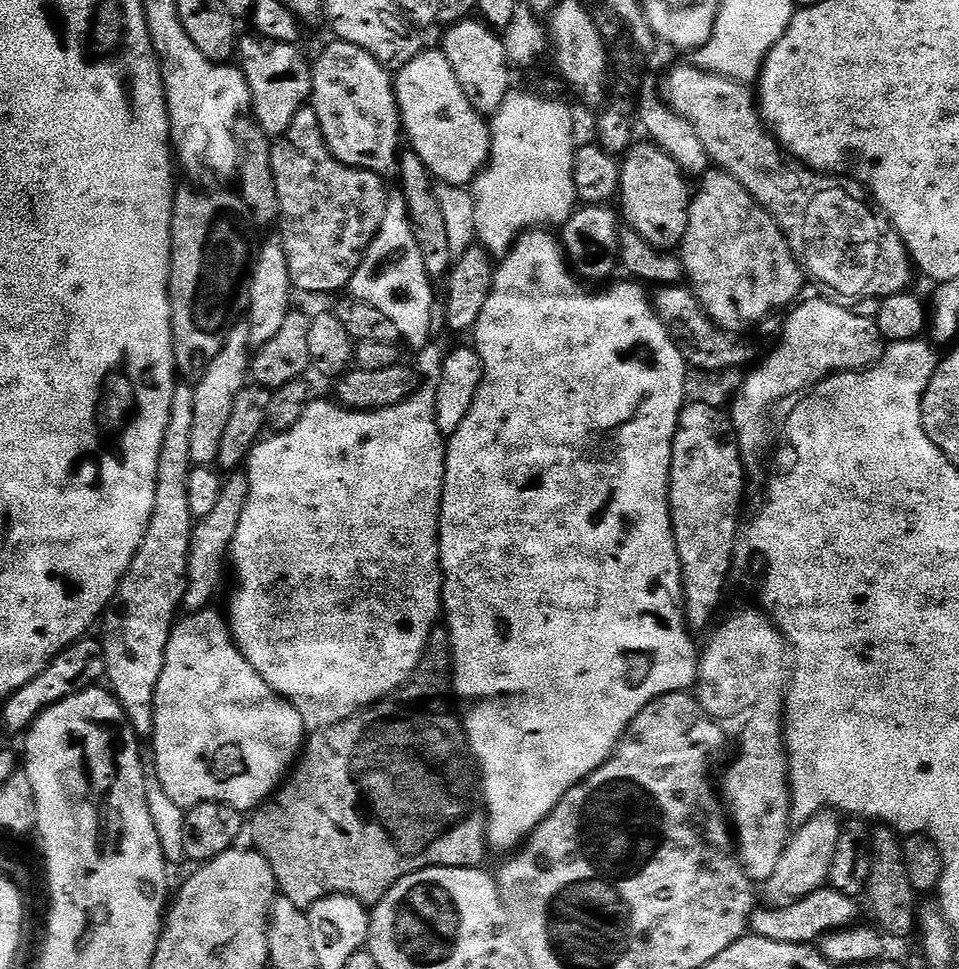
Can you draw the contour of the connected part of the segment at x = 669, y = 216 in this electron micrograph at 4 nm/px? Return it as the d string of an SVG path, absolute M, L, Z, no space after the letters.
M633 143L622 157L618 208L623 223L642 234L650 246L676 250L686 234L693 193L690 188L688 192L689 181L681 172L678 162L674 162L674 158L670 158L670 154L656 144L643 143Z

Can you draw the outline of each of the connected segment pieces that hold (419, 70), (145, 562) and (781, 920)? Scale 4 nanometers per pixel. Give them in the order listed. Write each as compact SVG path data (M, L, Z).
M443 51L420 52L418 58L406 62L406 66L395 73L394 83L402 132L407 143L408 140L412 143L409 144L411 151L422 158L441 185L453 184L456 188L471 185L488 163L492 133L489 121L470 106L470 98L466 98L458 78L454 78L454 70Z
M188 382L177 383L174 390L174 402L170 402L170 422L166 426L166 438L158 458L158 478L154 494L154 514L146 530L146 538L130 562L130 570L122 578L116 591L116 597L109 604L102 617L104 624L104 657L106 658L106 684L116 701L123 706L132 723L137 737L148 738L154 726L154 698L158 690L158 678L162 678L162 666L166 658L166 646L177 619L176 611L181 611L188 574L188 551L192 541L194 517L190 510L188 479L194 467L190 458L190 430L194 430L194 394L195 387Z
M825 886L814 890L804 900L788 904L784 908L760 906L752 913L750 928L762 938L770 938L774 942L790 942L791 944L815 945L821 938L833 930L853 927L860 916L860 908L853 897L842 894L836 888Z

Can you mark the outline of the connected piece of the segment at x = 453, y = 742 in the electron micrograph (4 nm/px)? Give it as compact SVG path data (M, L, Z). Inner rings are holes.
M432 651L427 653L422 668L423 671L413 676L404 687L396 689L391 696L377 700L375 704L363 710L357 710L340 724L315 729L305 739L304 747L290 775L281 783L274 798L265 800L255 809L250 820L255 851L263 854L266 862L270 862L270 870L274 870L279 895L290 898L294 906L307 910L314 902L327 896L352 896L365 906L375 906L403 876L409 876L423 868L479 868L485 863L484 855L490 852L488 814L478 765L472 755L472 749L468 746L468 736L464 733L461 717L457 713L455 716L448 709L450 668L447 663L440 664L439 654Z

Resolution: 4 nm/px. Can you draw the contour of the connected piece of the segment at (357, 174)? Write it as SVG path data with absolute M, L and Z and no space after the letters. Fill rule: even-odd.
M311 106L302 107L293 116L289 129L272 145L272 169L274 186L278 186L278 239L286 250L286 266L290 266L290 282L297 293L338 292L349 287L363 262L364 255L380 233L390 199L385 177L376 172L344 165L331 153L324 141L322 126Z

